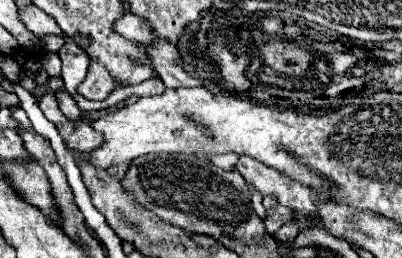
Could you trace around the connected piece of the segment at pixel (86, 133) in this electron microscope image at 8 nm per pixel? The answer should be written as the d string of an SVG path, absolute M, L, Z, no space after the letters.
M47 94L47 112L45 112L45 116L57 126L57 132L61 134L65 146L71 152L85 156L87 152L91 152L93 148L97 148L103 142L103 136L99 132L95 132L89 126L89 122L71 122L63 114L53 114L53 112L59 112L59 110L51 110L49 94Z

